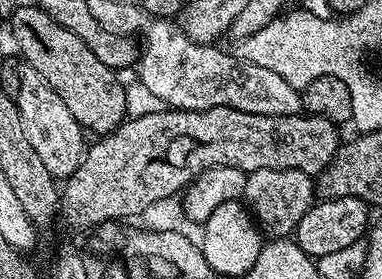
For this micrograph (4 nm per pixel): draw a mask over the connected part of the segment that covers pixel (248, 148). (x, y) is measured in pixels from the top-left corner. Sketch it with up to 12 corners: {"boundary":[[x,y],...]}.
{"boundary":[[166,108],[86,147],[58,217],[135,218],[214,166],[304,170],[340,127]]}

